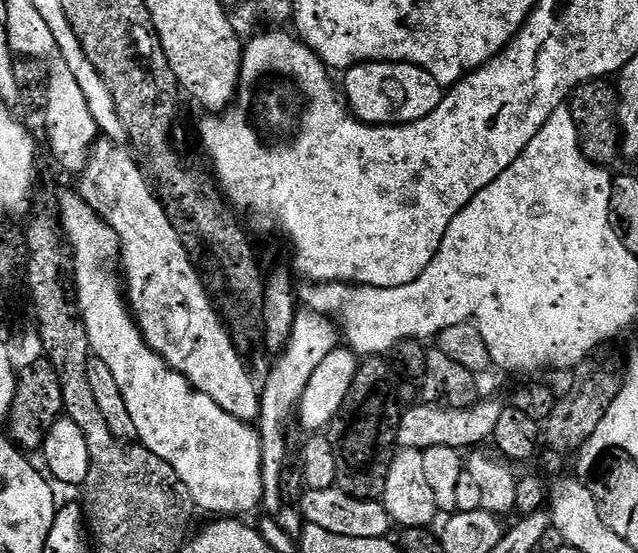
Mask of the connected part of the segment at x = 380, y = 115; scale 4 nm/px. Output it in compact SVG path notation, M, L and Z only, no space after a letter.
M369 61L353 65L343 77L342 93L346 104L352 110L352 115L365 125L409 125L412 121L430 115L430 111L438 107L445 95L445 90L438 79L434 79L434 75L405 61Z

